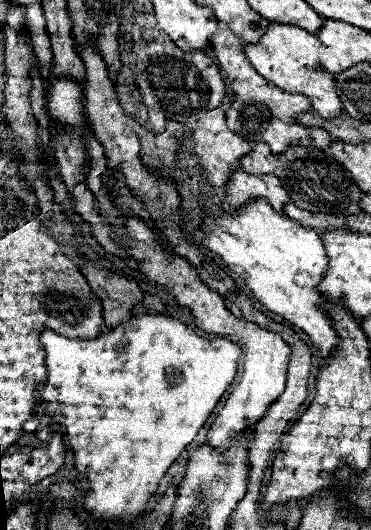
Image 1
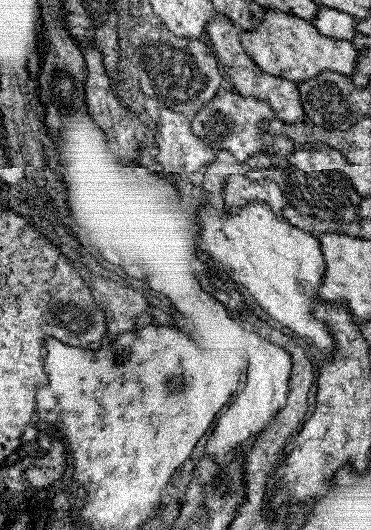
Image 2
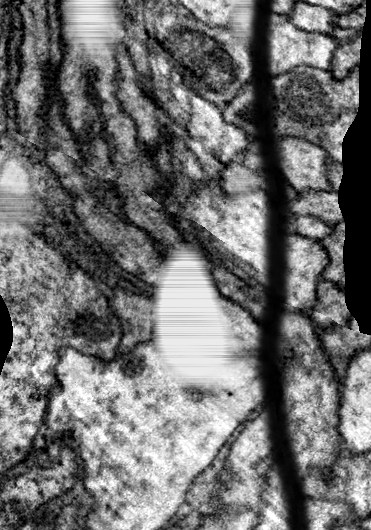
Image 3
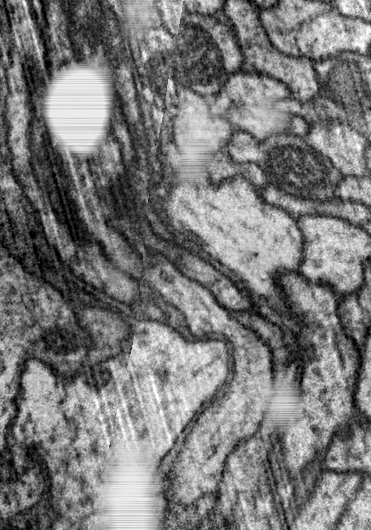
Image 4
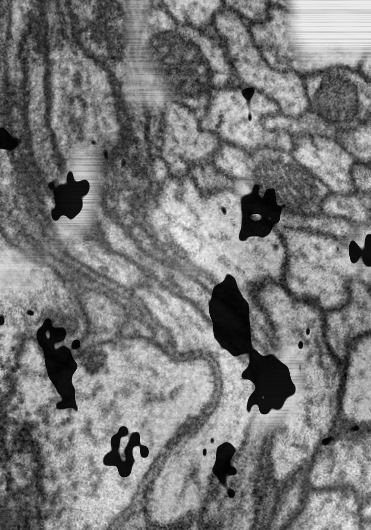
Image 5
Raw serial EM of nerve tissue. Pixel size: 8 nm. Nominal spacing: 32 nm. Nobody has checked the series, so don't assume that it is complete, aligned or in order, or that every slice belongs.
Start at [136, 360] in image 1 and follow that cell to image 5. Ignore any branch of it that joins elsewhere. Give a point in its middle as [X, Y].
[100, 422]

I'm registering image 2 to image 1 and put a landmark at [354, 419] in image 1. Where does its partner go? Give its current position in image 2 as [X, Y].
[356, 427]

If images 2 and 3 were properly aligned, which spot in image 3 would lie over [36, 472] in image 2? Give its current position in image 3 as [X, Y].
[45, 480]

